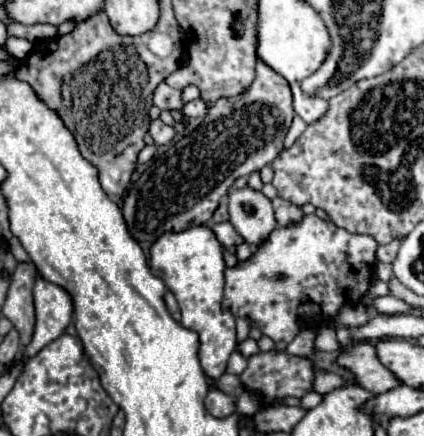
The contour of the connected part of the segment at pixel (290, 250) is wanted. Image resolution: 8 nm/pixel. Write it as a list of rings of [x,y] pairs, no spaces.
[[[308,214],[298,222],[276,228],[246,262],[238,262],[234,268],[224,270],[226,292],[222,306],[234,316],[246,318],[250,326],[272,338],[276,342],[276,350],[286,350],[286,346],[304,328],[308,328],[308,324],[316,326],[322,318],[334,318],[344,306],[354,304],[352,296],[368,294],[376,264],[376,248],[378,242],[372,236],[346,232],[334,222],[326,222],[316,214]]]

